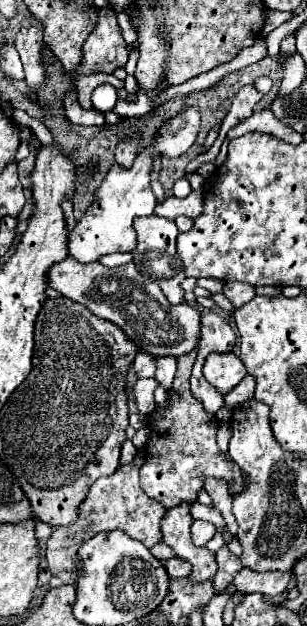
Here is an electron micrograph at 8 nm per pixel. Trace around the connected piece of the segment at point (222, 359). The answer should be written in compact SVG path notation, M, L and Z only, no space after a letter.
M213 352L207 356L203 366L203 376L207 378L207 382L223 394L235 388L245 378L245 374L247 370L243 362L233 352Z

